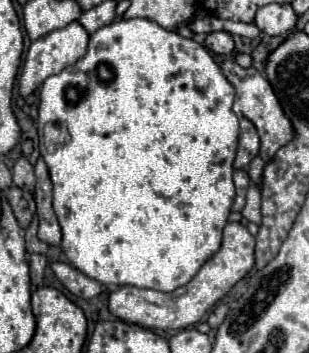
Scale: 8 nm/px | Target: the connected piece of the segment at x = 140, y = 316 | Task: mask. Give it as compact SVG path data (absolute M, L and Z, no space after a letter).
M228 223L224 227L224 237L220 251L214 253L200 271L192 277L192 281L184 287L178 287L172 293L162 293L154 289L138 289L130 285L122 285L108 297L108 311L122 321L136 323L150 329L184 329L196 325L206 311L222 299L254 265L254 237L240 223Z

